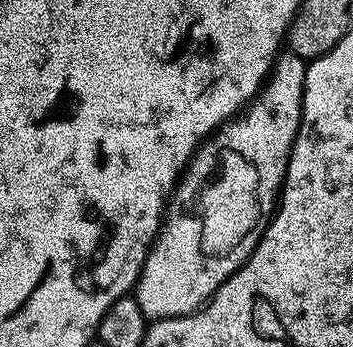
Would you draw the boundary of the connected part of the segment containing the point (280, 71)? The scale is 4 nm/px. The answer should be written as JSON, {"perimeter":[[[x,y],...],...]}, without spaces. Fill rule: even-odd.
{"perimeter":[[[289,50],[279,51],[272,65],[272,71],[269,73],[268,79],[262,84],[257,95],[245,105],[244,111],[246,111],[246,113],[244,113],[242,117],[239,115],[237,118],[227,120],[226,123],[221,125],[221,127],[197,149],[197,152],[190,157],[189,164],[186,165],[176,187],[173,189],[172,195],[169,197],[168,203],[165,205],[159,230],[154,237],[153,244],[150,245],[144,259],[141,261],[141,264],[143,263],[142,273],[137,273],[136,287],[132,292],[134,299],[138,301],[140,310],[151,321],[171,320],[177,316],[189,316],[190,313],[197,312],[198,309],[203,307],[206,301],[214,295],[214,291],[216,291],[237,268],[242,267],[242,265],[246,263],[246,259],[256,250],[260,238],[270,225],[270,221],[276,211],[276,205],[280,200],[282,185],[286,182],[286,167],[290,161],[290,151],[294,145],[294,139],[298,136],[298,127],[302,121],[302,89],[306,87],[306,65],[307,61],[303,59],[303,57],[295,54],[295,52]]]}

